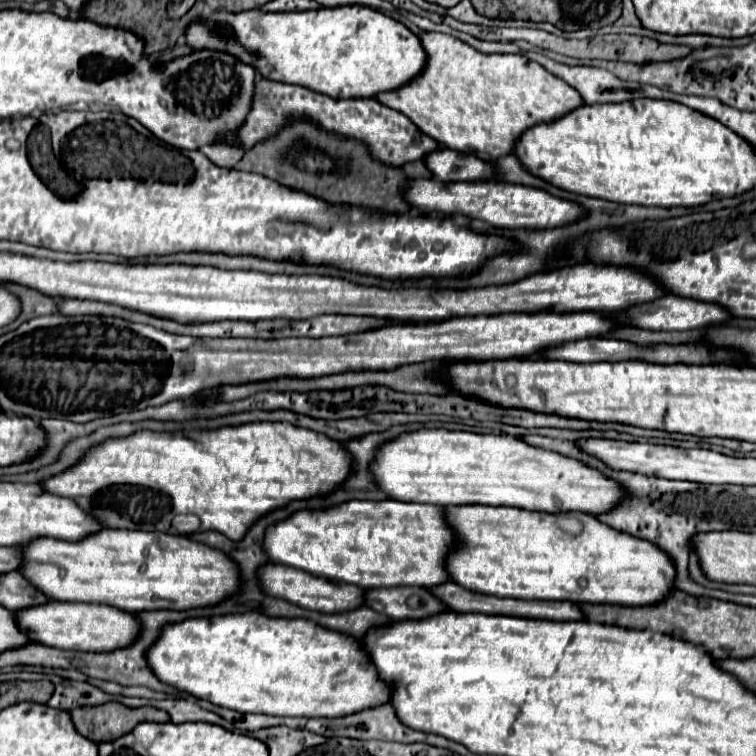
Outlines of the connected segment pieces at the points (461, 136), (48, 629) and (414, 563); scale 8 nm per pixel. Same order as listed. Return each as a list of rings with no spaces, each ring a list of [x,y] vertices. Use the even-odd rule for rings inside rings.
[[[423,33],[419,39],[427,53],[425,71],[403,89],[395,89],[395,93],[379,93],[377,101],[389,105],[395,111],[401,111],[423,133],[437,139],[449,149],[471,153],[483,161],[495,161],[503,155],[515,153],[515,145],[527,129],[539,123],[557,121],[569,111],[585,105],[581,95],[575,93],[571,85],[563,83],[559,77],[551,75],[547,69],[527,59],[525,55],[483,55],[477,49],[445,33]]]
[[[47,601],[15,611],[15,623],[25,631],[29,641],[69,651],[113,651],[117,647],[127,647],[139,633],[139,621],[133,613],[97,603]]]
[[[351,499],[345,501],[341,505],[335,505],[331,509],[299,509],[295,513],[291,513],[289,517],[269,525],[265,529],[263,535],[263,551],[271,561],[279,561],[281,565],[291,565],[295,569],[303,569],[315,577],[327,577],[333,581],[343,581],[343,583],[351,583],[351,585],[359,585],[361,589],[373,589],[373,587],[399,587],[399,585],[417,585],[417,587],[433,587],[439,583],[447,581],[447,573],[445,573],[445,559],[447,557],[447,549],[451,549],[453,543],[453,533],[447,529],[447,525],[443,523],[443,507],[439,505],[423,505],[423,503],[405,503],[405,501],[395,501],[395,499],[385,499],[385,501],[359,501],[359,499]]]

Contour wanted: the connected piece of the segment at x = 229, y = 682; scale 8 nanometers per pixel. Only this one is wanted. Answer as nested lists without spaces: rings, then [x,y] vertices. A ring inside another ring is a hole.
[[[257,611],[191,617],[179,623],[167,623],[157,641],[147,649],[145,659],[161,683],[239,713],[265,713],[277,717],[343,717],[379,703],[389,703],[389,687],[377,677],[373,663],[357,645],[357,639],[325,629],[307,619],[267,617]]]

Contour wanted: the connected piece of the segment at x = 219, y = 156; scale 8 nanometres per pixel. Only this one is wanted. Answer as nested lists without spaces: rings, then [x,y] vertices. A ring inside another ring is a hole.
[[[215,145],[215,147],[203,147],[201,149],[215,165],[219,167],[233,167],[243,157],[243,147],[227,147],[227,145]]]

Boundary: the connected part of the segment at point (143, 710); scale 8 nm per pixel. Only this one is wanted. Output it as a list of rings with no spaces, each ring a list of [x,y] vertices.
[[[105,703],[97,707],[77,707],[71,711],[75,729],[95,741],[95,743],[107,743],[117,737],[123,737],[125,733],[133,731],[133,727],[141,721],[155,721],[165,723],[169,721],[169,715],[155,707],[139,707],[129,709],[121,703]]]

